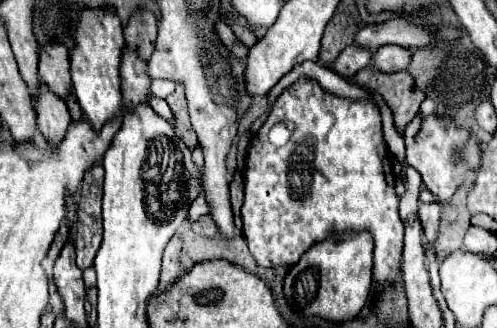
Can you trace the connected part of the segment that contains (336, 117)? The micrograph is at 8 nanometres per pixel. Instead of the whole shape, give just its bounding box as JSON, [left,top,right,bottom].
[242,79,404,291]

